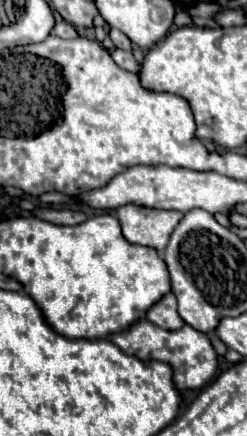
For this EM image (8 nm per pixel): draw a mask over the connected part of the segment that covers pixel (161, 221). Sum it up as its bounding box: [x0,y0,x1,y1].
[116,205,182,253]

